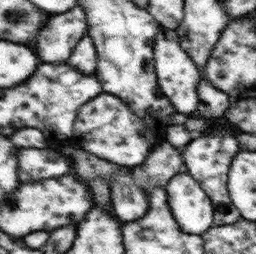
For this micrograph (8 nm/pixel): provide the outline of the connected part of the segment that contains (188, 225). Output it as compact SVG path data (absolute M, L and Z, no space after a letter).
M179 173L167 183L167 200L181 231L202 235L213 226L213 204L201 185L189 175Z

